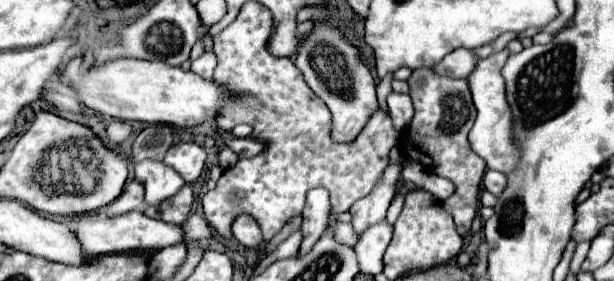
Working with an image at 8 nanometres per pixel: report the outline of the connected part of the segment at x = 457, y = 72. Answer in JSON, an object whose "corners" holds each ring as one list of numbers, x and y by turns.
{"corners":[[458,48,458,50,446,54,446,58,442,62,438,62,434,70,438,74,444,74,450,78,466,78,474,70,476,62,478,62,478,58,474,56,472,50]]}

